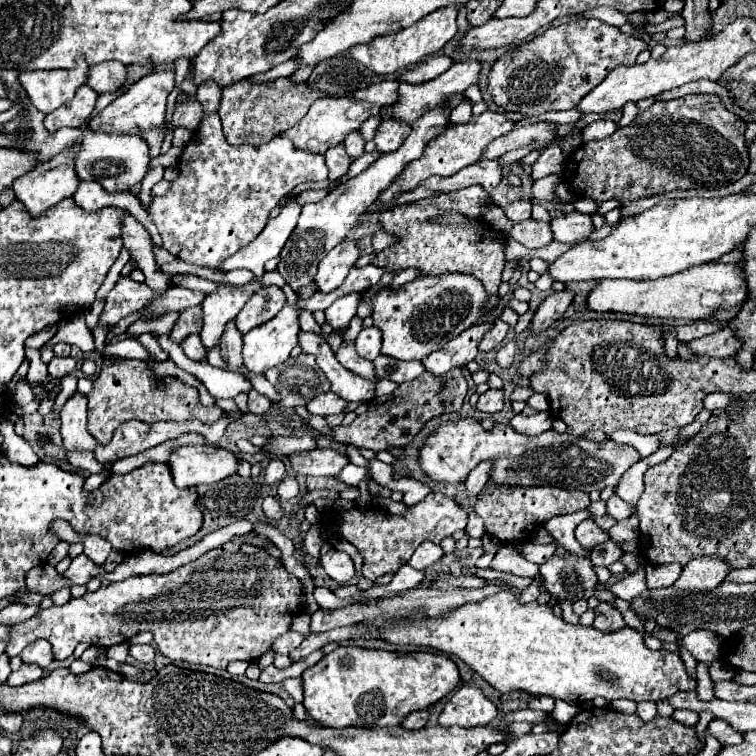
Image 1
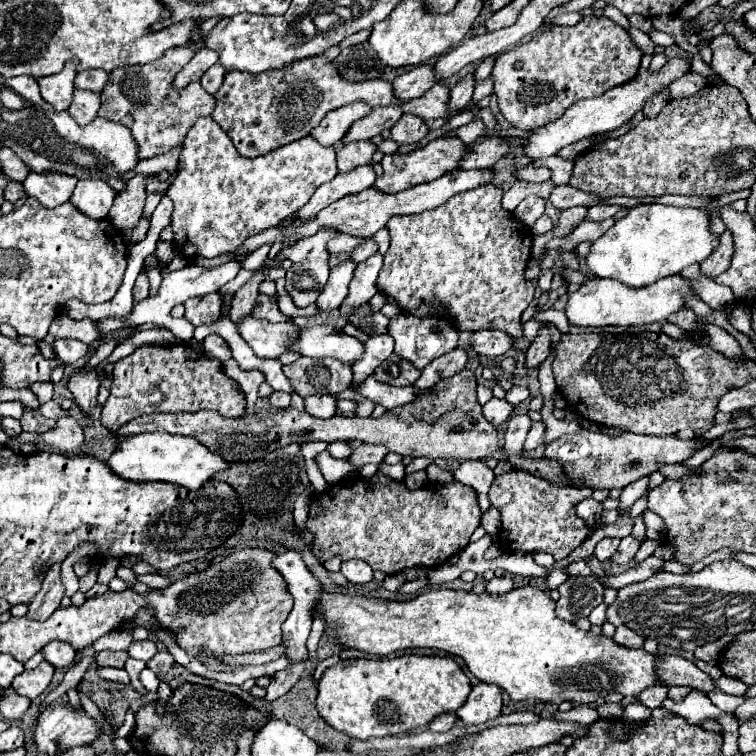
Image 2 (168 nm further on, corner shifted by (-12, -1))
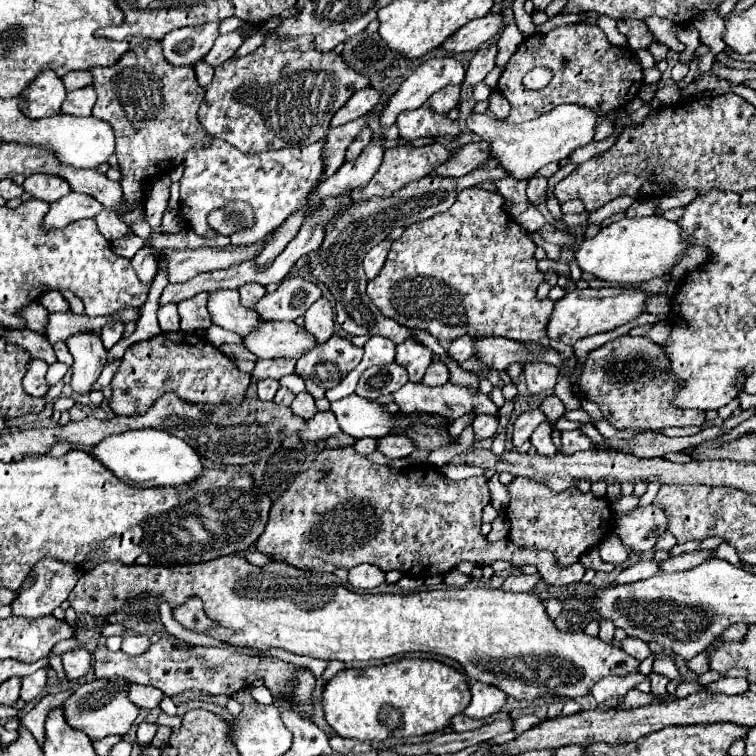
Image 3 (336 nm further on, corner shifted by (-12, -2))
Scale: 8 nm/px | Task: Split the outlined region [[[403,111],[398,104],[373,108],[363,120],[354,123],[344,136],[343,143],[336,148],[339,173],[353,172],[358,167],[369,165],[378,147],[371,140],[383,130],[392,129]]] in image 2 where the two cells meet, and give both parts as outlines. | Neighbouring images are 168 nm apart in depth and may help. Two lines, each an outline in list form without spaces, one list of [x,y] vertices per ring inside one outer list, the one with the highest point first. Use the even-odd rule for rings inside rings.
[[[398,104],[373,108],[368,116],[365,116],[363,120],[358,120],[350,127],[342,144],[354,141],[371,141],[374,136],[379,136],[383,130],[392,129],[401,116],[403,116],[403,111]]]
[[[354,141],[336,148],[339,173],[353,172],[358,167],[369,165],[378,147],[371,141]]]

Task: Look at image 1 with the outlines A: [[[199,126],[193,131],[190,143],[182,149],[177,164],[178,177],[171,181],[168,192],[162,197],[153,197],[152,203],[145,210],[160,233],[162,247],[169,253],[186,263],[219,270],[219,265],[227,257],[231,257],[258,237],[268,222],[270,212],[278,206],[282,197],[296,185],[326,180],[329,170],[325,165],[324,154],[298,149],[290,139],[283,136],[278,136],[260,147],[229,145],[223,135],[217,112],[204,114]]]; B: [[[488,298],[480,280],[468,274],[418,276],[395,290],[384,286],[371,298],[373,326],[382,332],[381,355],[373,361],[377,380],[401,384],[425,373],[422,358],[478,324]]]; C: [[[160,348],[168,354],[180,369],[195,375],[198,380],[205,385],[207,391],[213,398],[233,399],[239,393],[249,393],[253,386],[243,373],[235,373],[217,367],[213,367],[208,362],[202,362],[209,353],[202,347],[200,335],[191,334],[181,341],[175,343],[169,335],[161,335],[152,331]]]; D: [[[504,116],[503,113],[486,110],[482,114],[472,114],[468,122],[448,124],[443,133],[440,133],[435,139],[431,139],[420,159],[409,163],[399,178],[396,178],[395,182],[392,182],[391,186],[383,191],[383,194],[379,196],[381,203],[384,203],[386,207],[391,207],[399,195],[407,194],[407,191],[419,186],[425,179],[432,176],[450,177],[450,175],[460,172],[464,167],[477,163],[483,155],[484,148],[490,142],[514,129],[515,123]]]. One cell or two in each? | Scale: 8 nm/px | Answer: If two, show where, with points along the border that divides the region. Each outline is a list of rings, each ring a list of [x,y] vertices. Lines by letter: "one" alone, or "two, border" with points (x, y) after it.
A: one
B: two, border (381, 354), (401, 360), (417, 359), (420, 361)
C: two, border (179, 344), (189, 358), (201, 362)
D: one

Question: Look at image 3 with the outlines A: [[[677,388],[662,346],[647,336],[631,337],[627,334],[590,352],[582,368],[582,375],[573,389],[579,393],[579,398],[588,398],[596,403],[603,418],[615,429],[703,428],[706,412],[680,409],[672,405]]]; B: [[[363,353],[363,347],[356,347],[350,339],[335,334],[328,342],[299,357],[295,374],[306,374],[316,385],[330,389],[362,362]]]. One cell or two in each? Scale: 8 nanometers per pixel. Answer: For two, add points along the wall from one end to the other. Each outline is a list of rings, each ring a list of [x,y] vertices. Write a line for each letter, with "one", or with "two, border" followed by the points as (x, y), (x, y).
A: one
B: one

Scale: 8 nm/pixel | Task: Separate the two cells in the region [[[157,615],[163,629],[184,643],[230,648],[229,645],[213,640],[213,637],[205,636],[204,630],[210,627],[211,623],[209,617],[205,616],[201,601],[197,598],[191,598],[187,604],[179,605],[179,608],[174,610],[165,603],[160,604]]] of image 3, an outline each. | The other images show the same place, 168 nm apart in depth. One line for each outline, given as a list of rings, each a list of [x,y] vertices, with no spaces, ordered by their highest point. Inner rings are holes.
[[[191,598],[187,604],[179,605],[179,608],[175,608],[172,612],[176,621],[191,632],[201,634],[211,625],[209,617],[205,616],[201,601],[197,598]]]
[[[160,604],[158,610],[158,621],[165,631],[173,638],[182,640],[184,643],[194,644],[198,646],[216,646],[218,648],[229,649],[230,646],[221,644],[220,641],[213,640],[213,637],[208,638],[204,632],[201,634],[191,632],[190,629],[185,628],[179,621],[174,618],[173,612],[167,604]]]

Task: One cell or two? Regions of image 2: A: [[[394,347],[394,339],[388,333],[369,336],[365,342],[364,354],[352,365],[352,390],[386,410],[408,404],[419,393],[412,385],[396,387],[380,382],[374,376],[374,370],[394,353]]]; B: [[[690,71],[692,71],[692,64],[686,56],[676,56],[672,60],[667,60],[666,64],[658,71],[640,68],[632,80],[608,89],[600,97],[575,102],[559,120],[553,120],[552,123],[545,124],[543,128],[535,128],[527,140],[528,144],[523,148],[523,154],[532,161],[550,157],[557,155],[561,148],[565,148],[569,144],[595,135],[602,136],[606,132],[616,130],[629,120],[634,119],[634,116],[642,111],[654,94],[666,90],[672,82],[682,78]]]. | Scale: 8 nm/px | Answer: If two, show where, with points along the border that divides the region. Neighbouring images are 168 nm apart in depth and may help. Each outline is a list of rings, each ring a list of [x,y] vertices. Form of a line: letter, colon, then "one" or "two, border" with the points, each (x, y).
A: two, border (373, 373), (365, 376), (358, 383), (353, 384)
B: one

